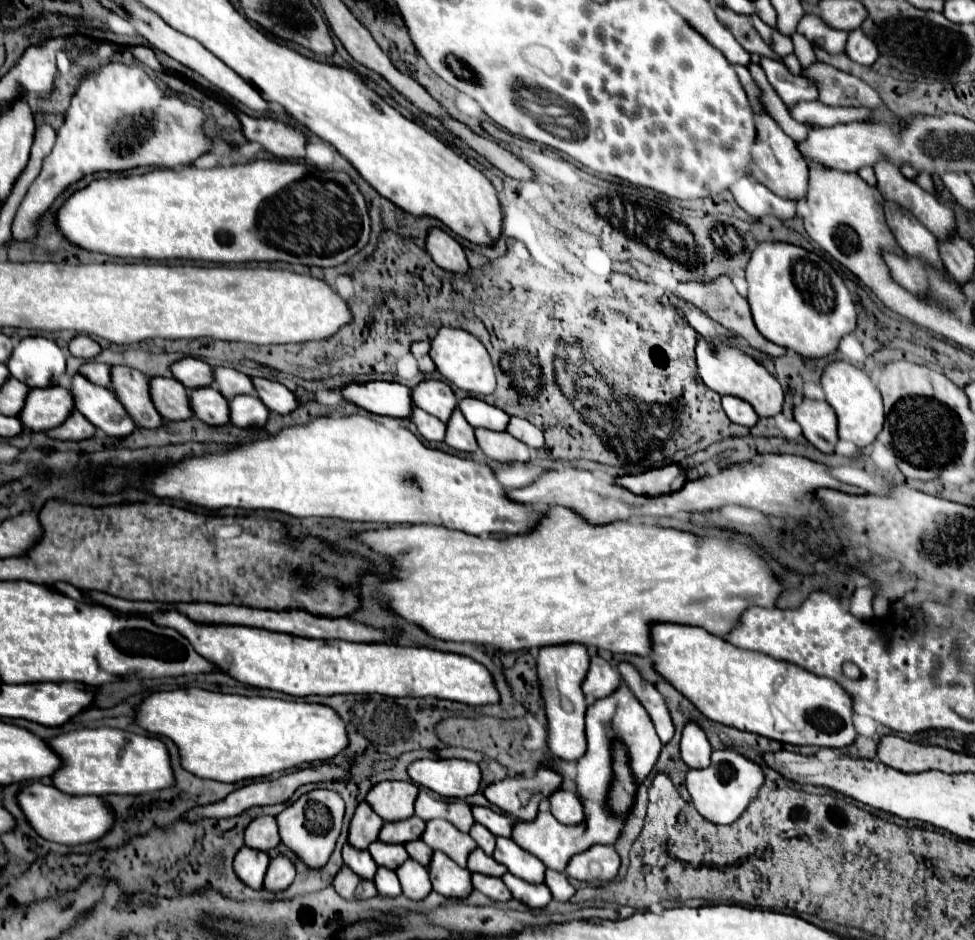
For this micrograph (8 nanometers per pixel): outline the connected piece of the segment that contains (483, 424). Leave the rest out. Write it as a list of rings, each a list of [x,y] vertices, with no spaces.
[[[464,398],[460,402],[460,410],[472,428],[488,428],[494,432],[502,432],[506,430],[506,424],[510,420],[510,416],[500,408],[476,398]]]

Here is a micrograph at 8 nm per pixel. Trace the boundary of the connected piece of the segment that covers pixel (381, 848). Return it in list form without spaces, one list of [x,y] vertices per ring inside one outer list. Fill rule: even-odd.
[[[376,840],[374,844],[370,844],[368,852],[378,866],[386,866],[390,870],[396,870],[400,864],[404,864],[404,860],[408,860],[408,852],[402,844],[386,844]]]

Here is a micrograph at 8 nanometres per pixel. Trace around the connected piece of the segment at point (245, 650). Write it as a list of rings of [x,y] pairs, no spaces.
[[[154,612],[148,616],[166,628],[174,628],[190,640],[194,650],[230,678],[290,696],[334,694],[382,694],[382,696],[434,696],[470,706],[496,704],[500,700],[490,672],[472,658],[430,648],[404,648],[390,644],[356,644],[346,640],[314,640],[258,628],[214,628],[194,624],[180,612]]]

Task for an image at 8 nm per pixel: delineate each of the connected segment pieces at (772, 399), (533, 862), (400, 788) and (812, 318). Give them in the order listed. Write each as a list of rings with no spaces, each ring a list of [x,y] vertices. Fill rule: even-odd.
[[[698,338],[698,346],[696,346],[696,364],[698,364],[698,374],[702,378],[702,382],[718,392],[720,396],[736,396],[746,400],[748,404],[752,404],[754,412],[760,418],[772,418],[776,414],[782,412],[782,402],[784,402],[784,394],[782,388],[778,384],[778,380],[758,362],[754,362],[750,356],[746,356],[744,352],[740,352],[738,348],[732,346],[716,346],[720,344],[720,340],[708,342],[704,338]]]
[[[496,838],[494,860],[504,864],[514,876],[518,876],[526,882],[532,882],[532,884],[542,884],[544,882],[546,866],[534,854],[522,850],[510,838]]]
[[[380,782],[368,792],[366,802],[382,820],[394,822],[414,814],[416,796],[418,786],[412,782]]]
[[[762,242],[752,252],[746,282],[756,328],[770,342],[792,348],[802,358],[834,354],[842,336],[856,328],[856,308],[848,288],[832,266],[814,252],[784,242]]]

